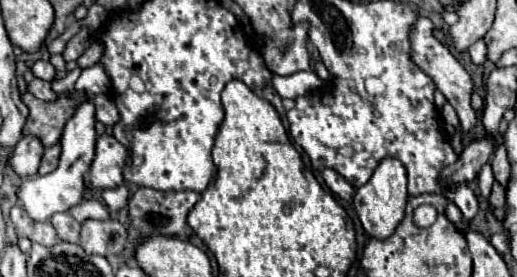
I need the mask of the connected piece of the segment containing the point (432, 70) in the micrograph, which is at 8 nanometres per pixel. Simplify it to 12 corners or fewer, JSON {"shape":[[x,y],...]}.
{"shape":[[426,17],[410,27],[410,59],[456,109],[476,125],[472,79],[434,37]]}

